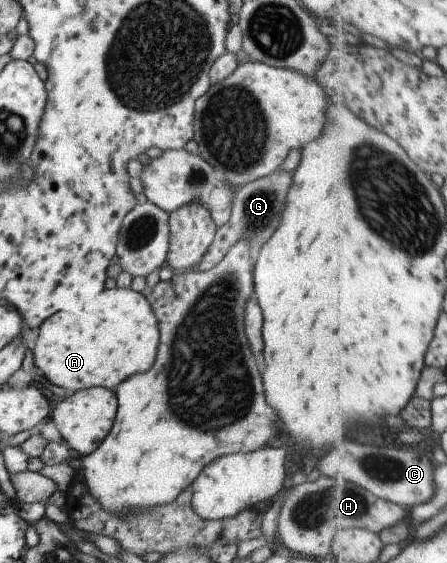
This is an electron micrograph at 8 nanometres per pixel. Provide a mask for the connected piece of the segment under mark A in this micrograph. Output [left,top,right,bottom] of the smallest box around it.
[31,288,159,393]

